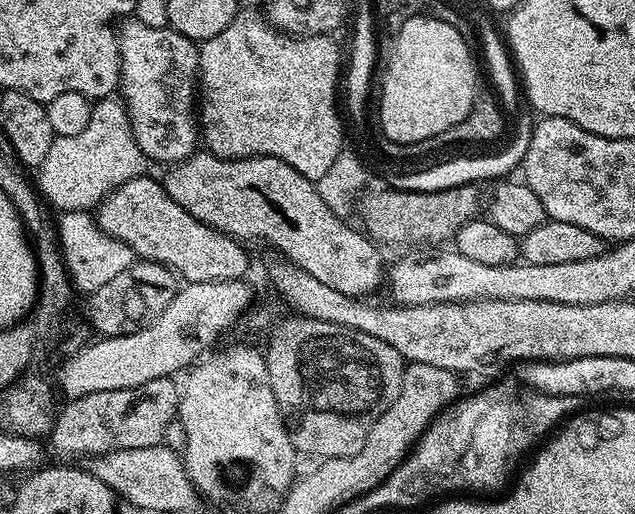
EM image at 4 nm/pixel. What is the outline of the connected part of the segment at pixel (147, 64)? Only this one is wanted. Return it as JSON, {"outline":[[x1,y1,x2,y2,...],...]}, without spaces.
{"outline":[[134,18,119,21,118,39,118,92,124,107,128,109,128,121,132,124,134,138,149,161,157,160,163,166,177,164,197,151,202,136,198,127,200,49,197,41,169,27,145,26]]}

